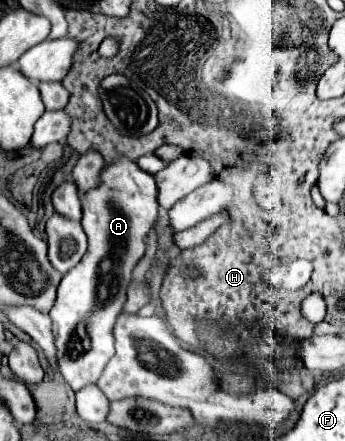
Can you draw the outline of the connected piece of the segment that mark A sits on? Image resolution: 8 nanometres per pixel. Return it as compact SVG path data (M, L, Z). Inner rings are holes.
M121 157L117 163L107 165L103 171L103 183L97 189L91 189L83 195L83 219L81 225L87 233L89 247L85 257L75 265L59 283L57 299L53 309L49 311L53 319L53 335L55 335L55 347L57 347L57 365L63 375L63 379L71 385L73 391L79 391L81 387L95 383L101 375L101 369L107 365L107 361L113 357L113 325L117 315L123 309L125 303L125 291L131 281L133 267L145 253L145 239L151 231L151 227L157 221L157 183L155 177L145 173L137 167L137 163L129 161L127 157Z

